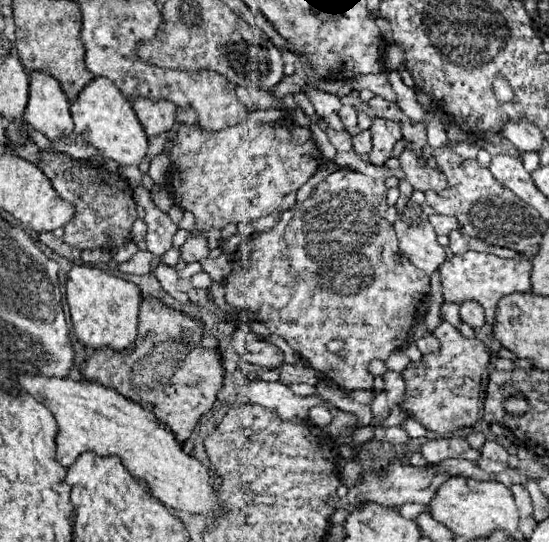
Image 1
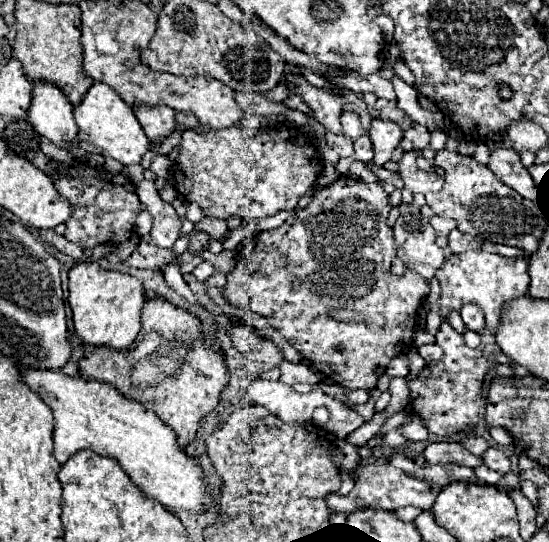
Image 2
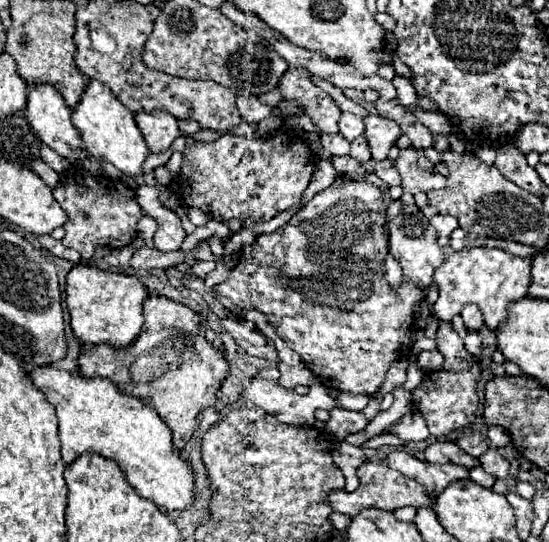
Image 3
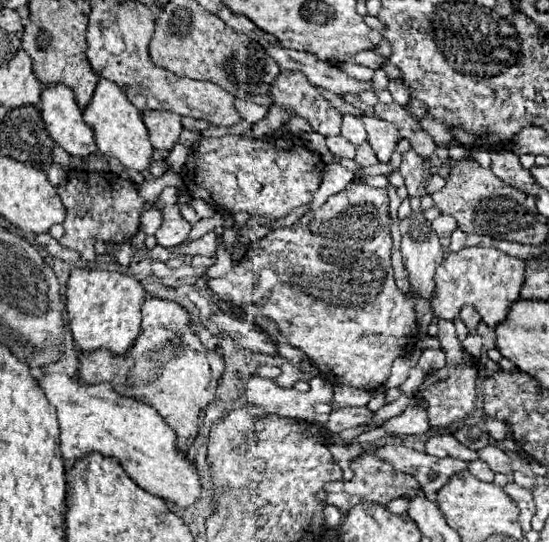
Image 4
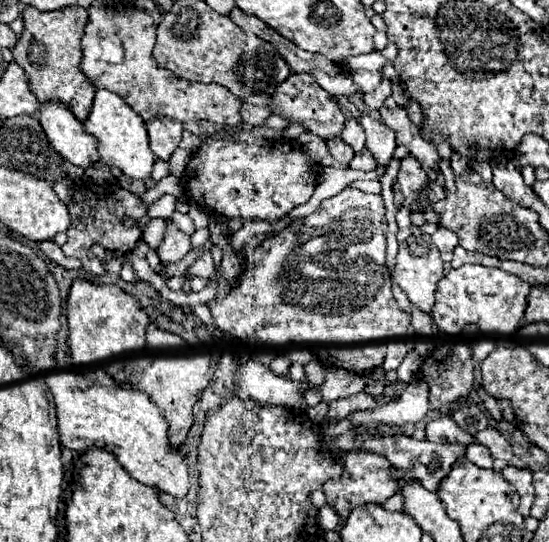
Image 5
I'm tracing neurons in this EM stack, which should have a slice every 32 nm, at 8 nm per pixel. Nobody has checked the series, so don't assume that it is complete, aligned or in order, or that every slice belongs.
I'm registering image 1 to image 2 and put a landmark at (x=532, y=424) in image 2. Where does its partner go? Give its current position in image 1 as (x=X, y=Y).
(x=530, y=415)

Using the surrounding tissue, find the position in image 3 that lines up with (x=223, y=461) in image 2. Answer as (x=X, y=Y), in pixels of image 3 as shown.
(x=219, y=463)

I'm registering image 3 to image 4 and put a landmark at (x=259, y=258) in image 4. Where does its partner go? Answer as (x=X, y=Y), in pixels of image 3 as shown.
(x=253, y=261)

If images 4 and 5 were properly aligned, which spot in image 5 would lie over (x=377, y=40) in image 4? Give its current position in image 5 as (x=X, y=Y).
(x=383, y=43)

